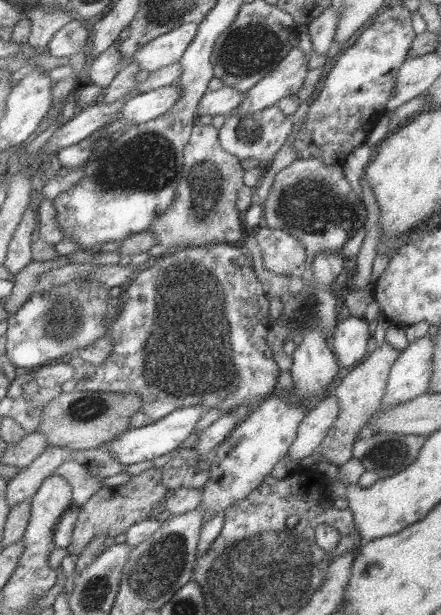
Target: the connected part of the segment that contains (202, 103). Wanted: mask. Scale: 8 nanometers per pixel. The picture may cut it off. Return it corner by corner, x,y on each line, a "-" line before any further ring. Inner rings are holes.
221,86
216,91
207,90
197,103
197,117
200,115
232,115
235,108
242,103
242,95
234,88

